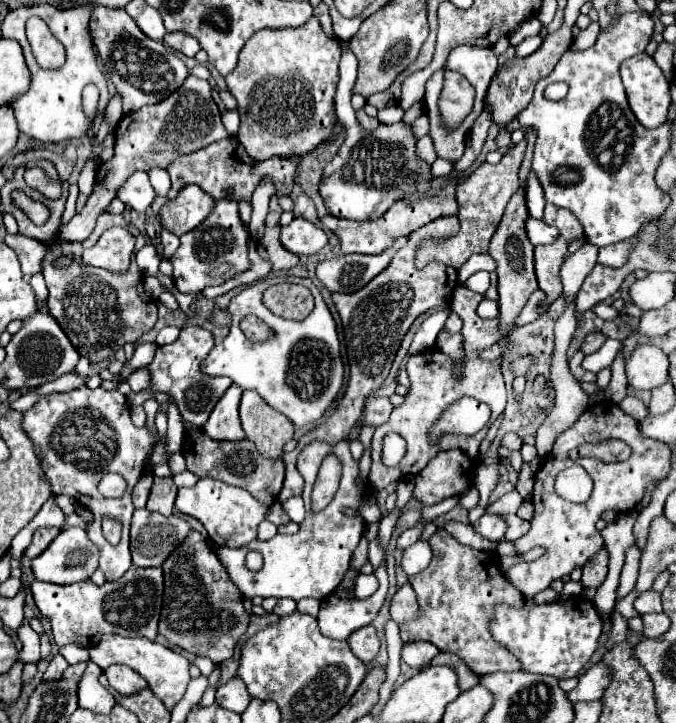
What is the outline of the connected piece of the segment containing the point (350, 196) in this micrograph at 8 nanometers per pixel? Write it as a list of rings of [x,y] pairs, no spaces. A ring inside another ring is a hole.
[[[349,46],[343,50],[341,64],[339,64],[339,76],[341,76],[341,80],[339,80],[337,96],[335,96],[335,114],[345,128],[345,140],[343,140],[339,152],[335,154],[335,158],[323,168],[319,192],[325,200],[327,212],[331,216],[337,216],[337,218],[371,220],[371,218],[381,216],[395,200],[425,196],[431,188],[431,174],[429,174],[429,166],[425,162],[419,162],[417,156],[415,156],[415,138],[411,134],[411,126],[407,126],[403,122],[397,122],[397,124],[379,124],[379,128],[373,130],[373,132],[367,132],[367,130],[359,128],[355,111],[351,105],[352,90],[355,78],[357,78],[357,58],[355,58],[355,54],[351,52]]]

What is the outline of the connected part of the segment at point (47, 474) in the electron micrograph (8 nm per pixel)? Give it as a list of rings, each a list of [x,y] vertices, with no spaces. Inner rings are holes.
[[[87,386],[75,388],[71,392],[59,392],[55,396],[43,396],[43,400],[37,400],[27,412],[23,412],[23,430],[31,438],[31,442],[37,448],[39,454],[39,464],[43,478],[49,482],[53,494],[67,494],[75,498],[81,506],[89,508],[95,514],[95,524],[89,526],[89,538],[99,546],[99,568],[105,574],[107,582],[119,580],[129,568],[131,568],[131,554],[129,554],[129,522],[133,514],[133,504],[131,504],[131,490],[137,484],[141,472],[143,472],[143,460],[147,456],[147,450],[151,444],[155,444],[155,438],[149,436],[147,428],[135,428],[131,418],[129,418],[129,406],[127,398],[119,390],[89,390]],[[115,472],[121,474],[127,480],[127,490],[121,498],[105,498],[99,494],[97,484],[103,478],[103,474]],[[103,518],[111,518],[123,524],[123,534],[117,546],[111,546],[105,536],[103,536]]]

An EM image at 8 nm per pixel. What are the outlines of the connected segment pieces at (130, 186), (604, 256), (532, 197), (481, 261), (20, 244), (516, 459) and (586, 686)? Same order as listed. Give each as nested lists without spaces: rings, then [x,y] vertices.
[[[143,170],[133,172],[133,174],[127,178],[127,182],[119,188],[117,198],[119,198],[123,204],[131,206],[133,210],[145,212],[145,208],[151,206],[151,202],[153,202],[153,198],[155,198],[155,192],[153,192],[153,188],[151,188],[151,184],[149,184],[147,172],[143,172]]]
[[[639,236],[599,248],[597,262],[601,262],[603,266],[609,266],[609,268],[619,268],[621,264],[627,262],[627,256],[635,248],[635,242],[639,242]]]
[[[533,170],[529,172],[529,176],[525,180],[525,202],[527,202],[529,216],[533,216],[533,218],[541,218],[543,216],[545,196],[543,196],[543,188],[539,184],[539,178],[535,176]]]
[[[488,253],[472,255],[471,260],[459,270],[459,280],[465,282],[471,274],[482,270],[489,273],[496,270],[496,263]]]
[[[7,234],[5,242],[17,252],[23,274],[37,274],[41,272],[41,258],[45,256],[45,246],[33,238],[25,238],[19,234]]]
[[[500,446],[498,448],[498,455],[506,455],[508,459],[511,459],[510,462],[511,462],[512,468],[516,473],[519,473],[521,466],[523,464],[523,459],[520,454],[520,450],[510,451],[507,448]]]
[[[595,662],[585,674],[579,676],[579,684],[575,690],[567,694],[567,698],[575,704],[579,700],[597,700],[607,690],[607,684],[611,680],[611,668],[603,662]]]

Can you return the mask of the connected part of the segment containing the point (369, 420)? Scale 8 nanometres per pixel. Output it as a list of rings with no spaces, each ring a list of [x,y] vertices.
[[[373,398],[373,400],[369,400],[367,408],[365,408],[365,424],[379,426],[379,424],[387,422],[389,416],[391,416],[391,410],[393,410],[393,404],[389,402],[389,398]]]

